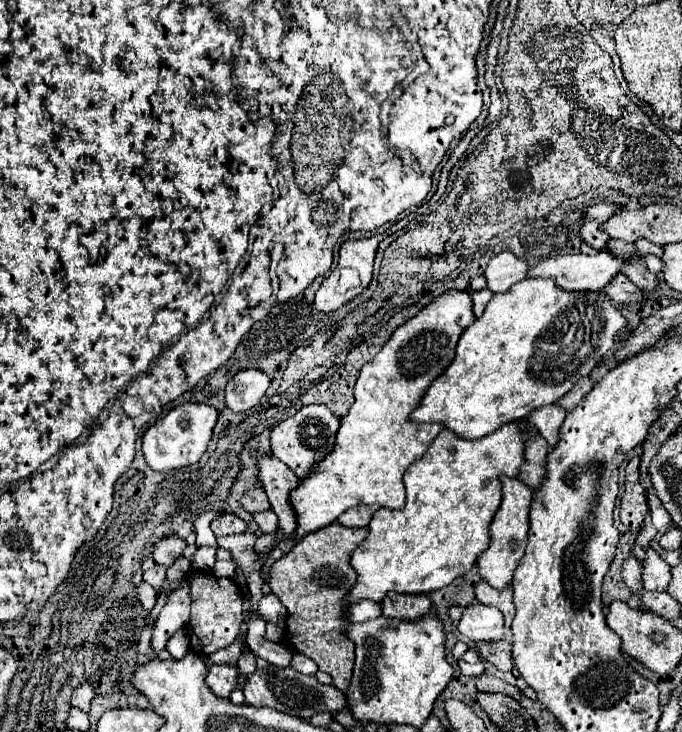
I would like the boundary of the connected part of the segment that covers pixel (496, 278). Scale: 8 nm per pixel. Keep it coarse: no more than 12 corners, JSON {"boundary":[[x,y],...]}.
{"boundary":[[500,252],[484,270],[486,288],[510,290],[526,278],[528,264]]}

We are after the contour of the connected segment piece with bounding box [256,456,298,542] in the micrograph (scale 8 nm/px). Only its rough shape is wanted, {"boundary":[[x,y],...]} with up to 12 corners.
{"boundary":[[258,456],[258,480],[292,542],[296,514],[288,494],[298,478],[274,456]]}

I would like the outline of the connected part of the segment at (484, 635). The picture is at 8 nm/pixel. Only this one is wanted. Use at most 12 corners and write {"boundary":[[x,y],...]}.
{"boundary":[[466,606],[458,630],[474,644],[506,638],[494,606]]}

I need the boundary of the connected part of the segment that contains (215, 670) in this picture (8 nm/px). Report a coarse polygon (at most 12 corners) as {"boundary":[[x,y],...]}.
{"boundary":[[214,664],[206,682],[210,690],[228,698],[236,688],[238,666]]}

